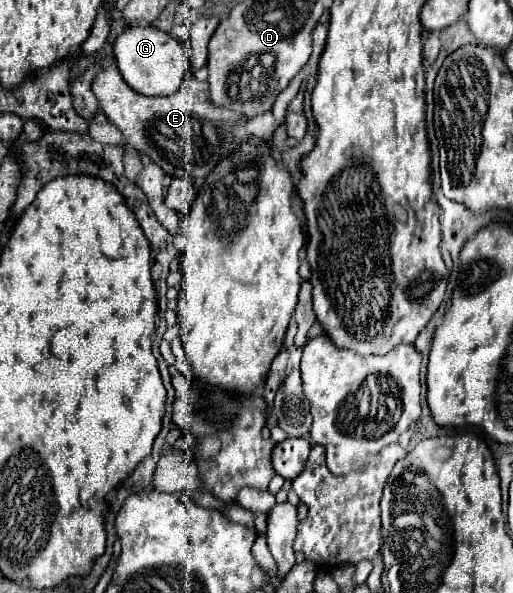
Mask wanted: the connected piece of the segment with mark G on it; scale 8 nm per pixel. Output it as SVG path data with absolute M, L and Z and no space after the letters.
M130 26L124 30L114 42L114 58L126 84L144 96L174 94L180 88L188 68L188 56L180 42L174 36L152 26Z

